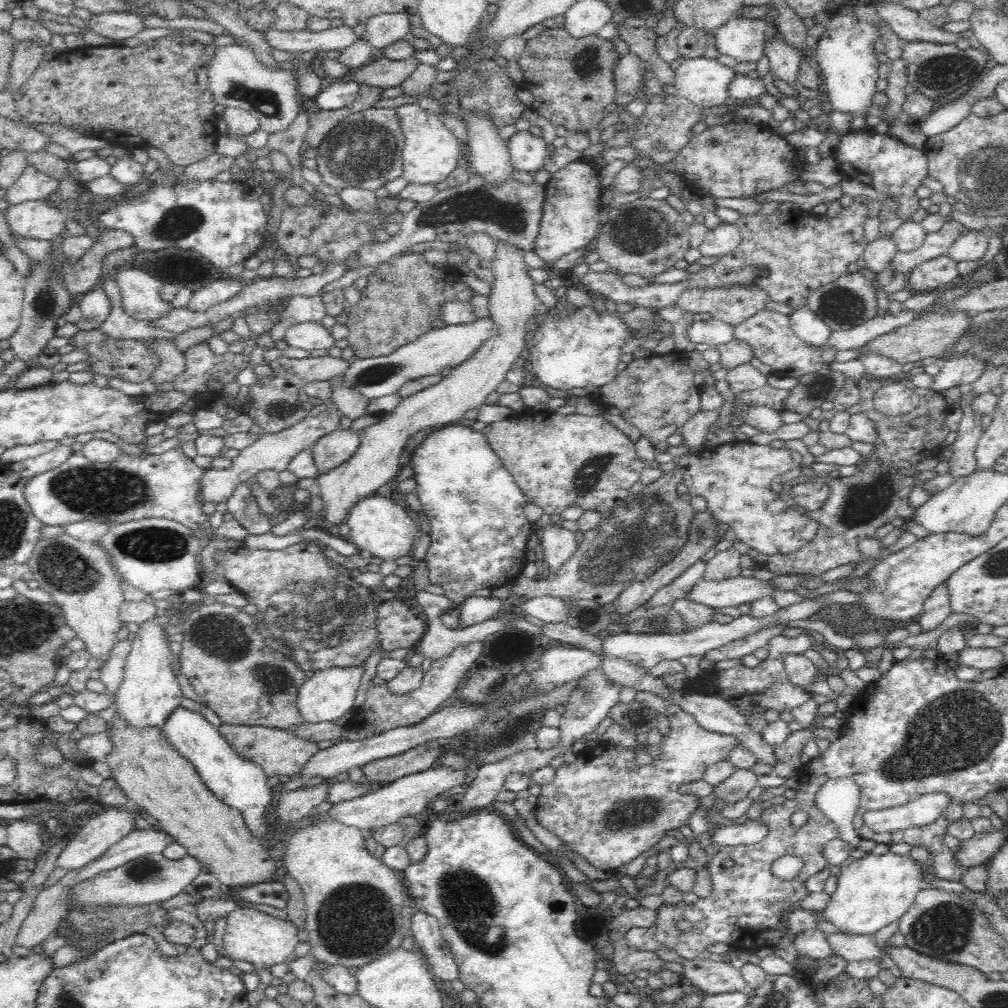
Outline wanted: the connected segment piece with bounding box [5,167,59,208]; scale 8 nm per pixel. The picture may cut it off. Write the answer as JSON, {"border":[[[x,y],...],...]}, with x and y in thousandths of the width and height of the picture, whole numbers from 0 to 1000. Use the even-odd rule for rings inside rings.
{"border":[[[27,166],[18,177],[18,181],[8,188],[5,198],[10,204],[18,204],[24,200],[36,200],[50,197],[56,191],[59,181],[44,174],[36,167]]]}

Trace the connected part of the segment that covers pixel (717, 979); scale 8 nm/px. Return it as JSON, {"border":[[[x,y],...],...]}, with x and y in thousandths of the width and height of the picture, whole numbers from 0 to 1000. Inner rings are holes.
{"border":[[[653,941],[650,944],[660,954],[675,954],[678,956],[677,973],[694,980],[701,986],[716,986],[721,984],[736,984],[742,986],[745,980],[737,971],[735,963],[724,955],[705,953],[703,950],[692,949],[688,952],[677,951],[663,941]]]}

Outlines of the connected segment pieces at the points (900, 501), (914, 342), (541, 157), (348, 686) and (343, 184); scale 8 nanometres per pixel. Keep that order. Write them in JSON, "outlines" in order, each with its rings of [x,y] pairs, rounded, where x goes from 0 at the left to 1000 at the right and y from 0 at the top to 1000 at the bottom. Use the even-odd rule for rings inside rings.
{"outlines":[[[[858,372],[855,374],[851,383],[854,391],[852,395],[854,409],[868,421],[869,428],[871,429],[872,439],[870,440],[870,446],[866,450],[866,453],[859,453],[856,459],[858,460],[857,463],[855,459],[851,459],[852,467],[846,472],[823,474],[813,471],[812,473],[823,482],[824,489],[815,504],[813,504],[811,507],[800,508],[804,514],[807,514],[811,518],[813,525],[812,525],[808,536],[798,542],[798,544],[781,551],[760,552],[748,545],[744,545],[743,542],[740,542],[740,540],[730,535],[727,538],[727,544],[735,551],[743,550],[743,552],[749,556],[748,563],[764,565],[764,567],[770,569],[770,571],[784,571],[784,569],[805,569],[806,572],[813,571],[820,565],[829,563],[830,562],[849,560],[849,558],[855,556],[857,551],[851,547],[851,538],[853,538],[855,534],[865,534],[873,522],[885,518],[889,512],[896,512],[898,515],[903,515],[906,512],[906,506],[903,504],[903,500],[901,500],[901,491],[910,478],[903,471],[898,472],[891,469],[891,464],[905,465],[911,458],[919,456],[919,453],[929,453],[932,448],[933,439],[935,439],[941,431],[938,415],[942,411],[944,403],[938,400],[938,394],[925,390],[923,386],[915,387],[915,385],[911,385],[912,402],[906,408],[903,408],[895,414],[875,412],[868,406],[868,399],[866,398],[869,385],[871,385],[871,383],[869,383],[871,379],[875,379],[875,376],[861,376]],[[912,413],[918,413],[920,415],[918,423],[909,424],[909,421],[906,421],[906,417]]],[[[919,311],[903,321],[866,335],[861,341],[851,346],[849,355],[854,356],[857,352],[871,352],[894,362],[908,361],[912,364],[917,355],[935,353],[960,327],[960,321],[962,321],[962,313],[958,311]]],[[[513,130],[503,141],[503,147],[512,170],[531,173],[539,168],[544,156],[544,143],[526,130]]],[[[362,660],[347,664],[319,665],[304,675],[295,689],[295,702],[302,717],[318,717],[335,714],[344,707],[350,707],[351,695],[362,669]]],[[[369,106],[348,113],[323,133],[323,137],[314,146],[313,158],[315,163],[314,171],[318,176],[317,182],[321,183],[322,186],[334,188],[336,191],[339,188],[345,188],[345,187],[357,187],[364,190],[383,187],[386,181],[390,181],[401,173],[401,161],[399,160],[401,145],[403,145],[403,139],[393,107]]]]}

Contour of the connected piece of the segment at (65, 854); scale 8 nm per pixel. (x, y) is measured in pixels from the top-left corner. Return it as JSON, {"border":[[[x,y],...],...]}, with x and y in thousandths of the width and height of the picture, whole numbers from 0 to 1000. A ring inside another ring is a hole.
{"border":[[[105,801],[101,807],[88,813],[85,818],[77,821],[76,827],[71,829],[65,841],[60,846],[57,859],[72,864],[100,850],[111,839],[117,837],[125,829],[137,822],[135,821],[135,813],[139,810],[144,810],[144,808],[137,803],[122,804],[118,801]]]}

